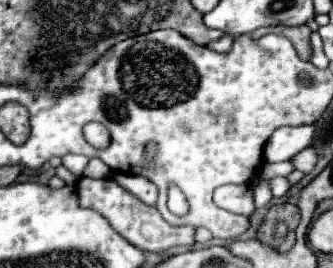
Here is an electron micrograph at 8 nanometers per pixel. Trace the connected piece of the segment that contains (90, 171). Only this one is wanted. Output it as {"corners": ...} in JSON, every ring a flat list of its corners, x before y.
{"corners":[[93,158,85,168,85,176,89,176,89,178,107,178,109,174,111,174,109,166,105,166,99,158]]}

